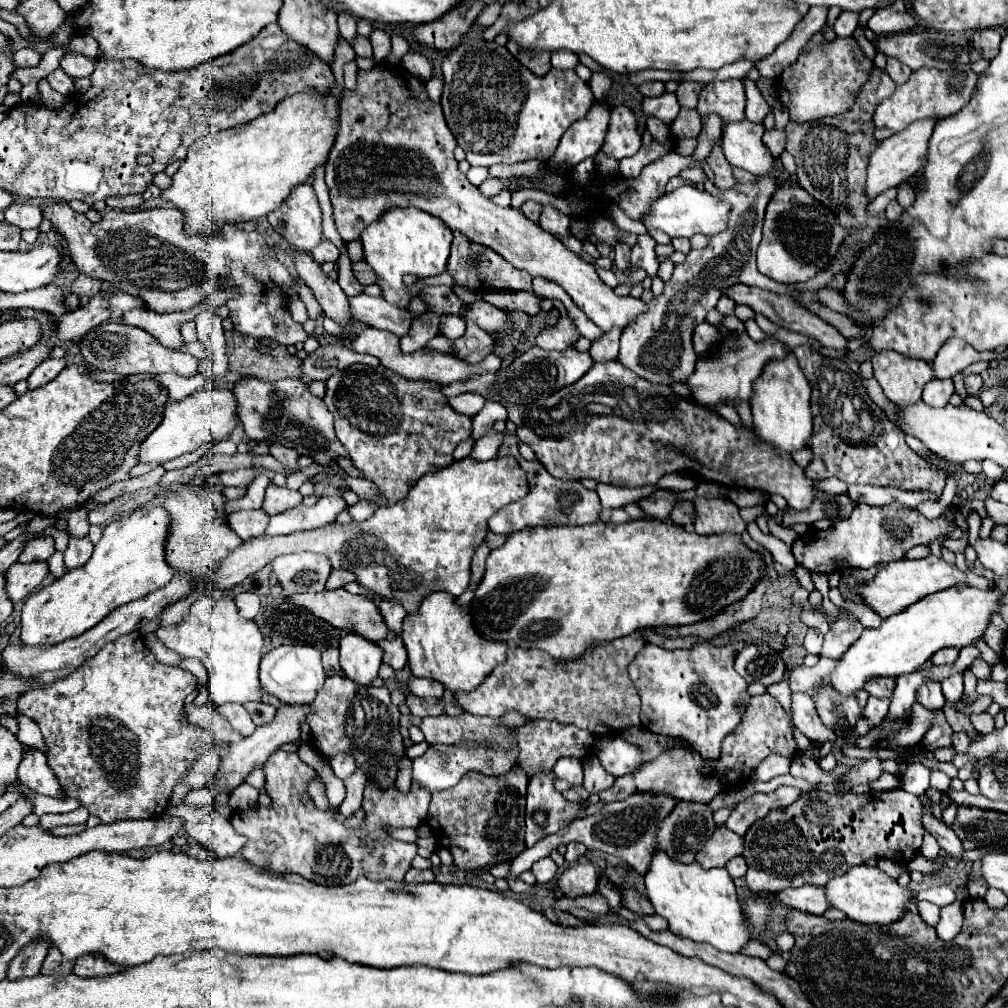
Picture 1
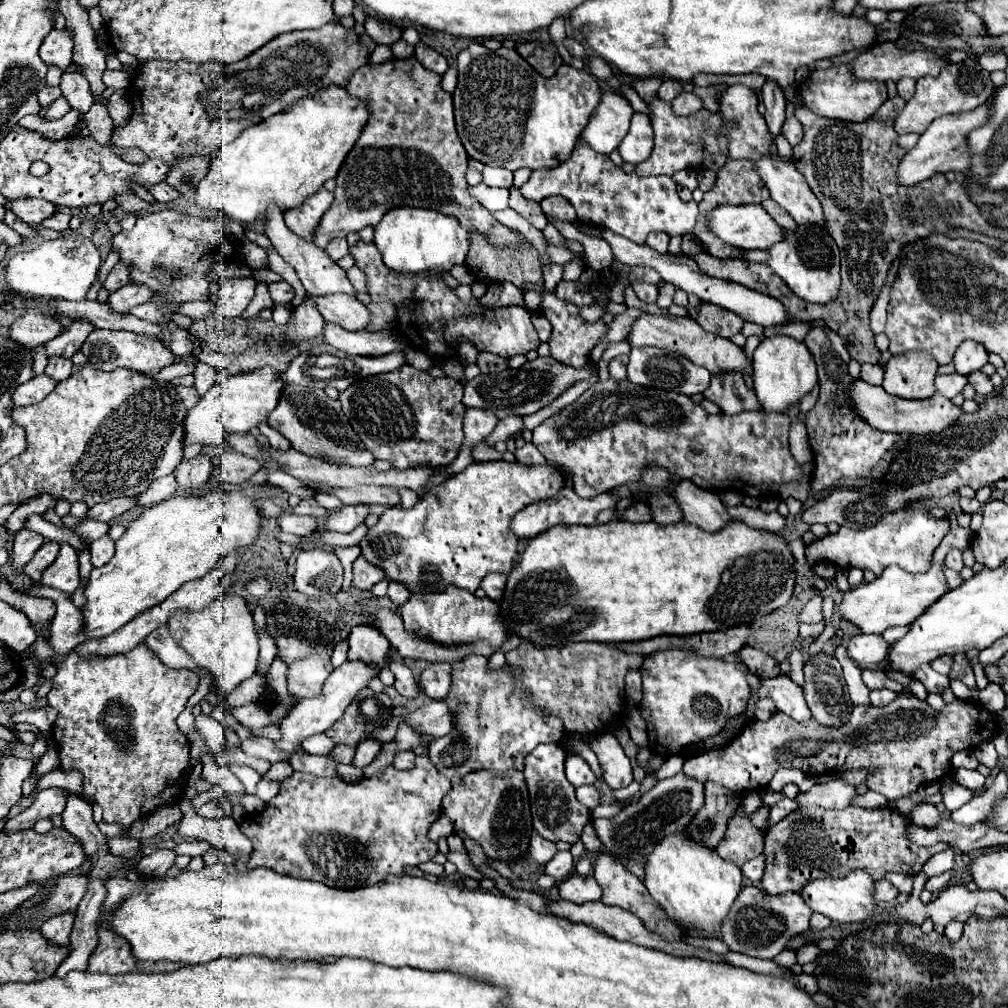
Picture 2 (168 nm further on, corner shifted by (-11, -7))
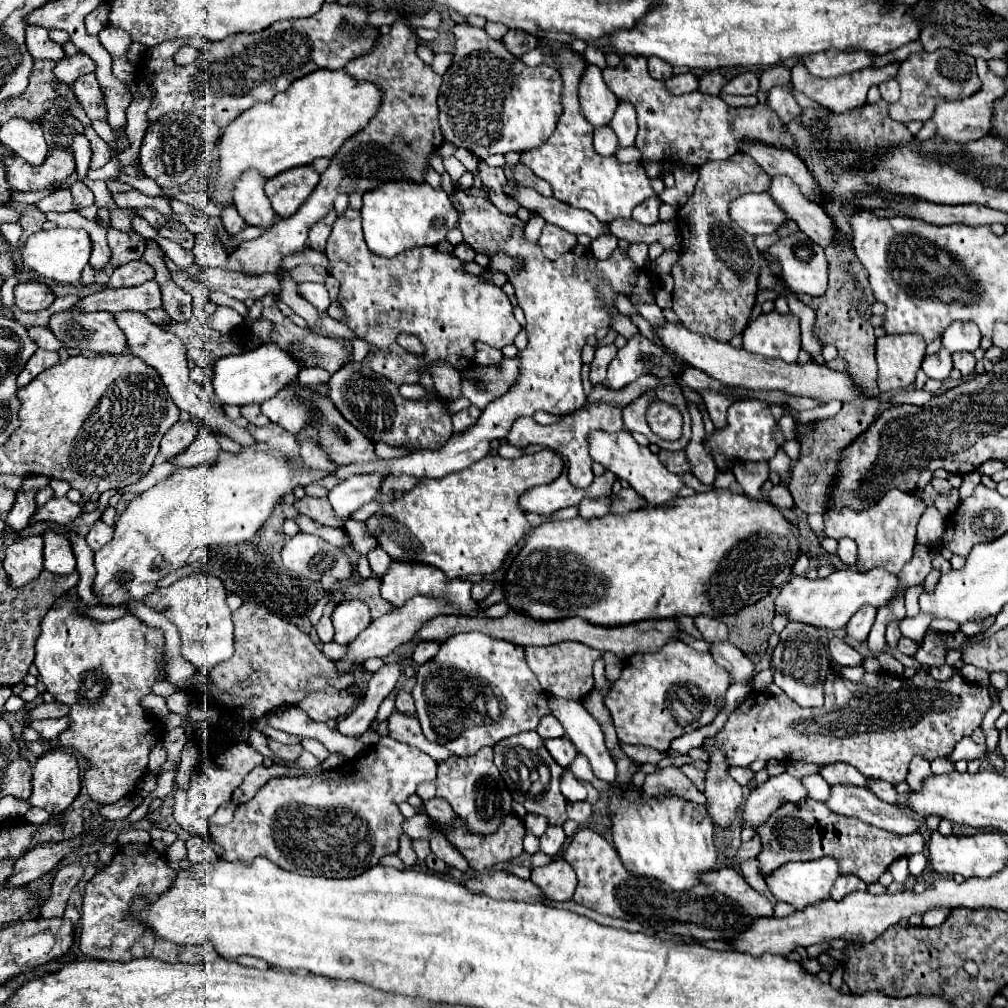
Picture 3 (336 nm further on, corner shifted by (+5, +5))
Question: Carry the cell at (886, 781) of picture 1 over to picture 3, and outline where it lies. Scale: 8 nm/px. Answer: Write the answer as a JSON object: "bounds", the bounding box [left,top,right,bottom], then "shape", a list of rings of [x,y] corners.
{"bounds":[702,671,992,785],"shape":[[[830,671],[826,677],[824,695],[826,695],[826,705],[804,709],[784,693],[780,697],[750,693],[750,697],[746,697],[734,709],[734,713],[730,713],[726,727],[718,731],[714,737],[704,739],[702,749],[708,755],[712,755],[714,749],[720,749],[728,765],[732,767],[748,767],[758,757],[762,761],[770,761],[770,759],[786,761],[788,757],[792,757],[792,761],[808,761],[820,767],[840,761],[856,767],[864,777],[884,779],[892,785],[898,785],[906,781],[908,767],[914,755],[922,755],[928,761],[934,761],[938,757],[948,757],[954,751],[954,745],[962,737],[972,735],[972,731],[980,727],[984,713],[992,707],[988,689],[980,685],[972,685],[960,675],[960,671],[956,671],[954,677],[944,683],[932,679],[928,673],[922,673],[922,671],[916,673],[912,679],[894,677],[890,673],[878,673],[878,675],[866,673],[860,685],[854,685],[852,681]]]}

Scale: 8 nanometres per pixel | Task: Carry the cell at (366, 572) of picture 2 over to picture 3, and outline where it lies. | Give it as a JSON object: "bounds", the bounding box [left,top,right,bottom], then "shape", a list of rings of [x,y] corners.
{"bounds":[344,519,376,559],"shape":[[[348,519],[344,523],[344,529],[346,529],[348,537],[350,537],[350,555],[354,559],[368,555],[376,547],[376,541],[370,537],[370,533],[366,529],[366,523],[358,523],[358,521]]]}

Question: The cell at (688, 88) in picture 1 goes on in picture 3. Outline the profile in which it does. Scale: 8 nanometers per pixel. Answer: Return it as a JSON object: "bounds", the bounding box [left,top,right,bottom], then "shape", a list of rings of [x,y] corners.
{"bounds":[698,71,726,95],"shape":[[[714,71],[714,73],[704,73],[704,75],[700,75],[700,85],[698,85],[698,89],[700,89],[702,93],[708,93],[708,95],[720,95],[720,89],[722,89],[724,83],[726,83],[726,79],[724,79],[718,71]]]}

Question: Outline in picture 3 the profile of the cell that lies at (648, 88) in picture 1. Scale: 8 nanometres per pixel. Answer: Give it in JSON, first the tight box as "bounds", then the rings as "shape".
{"bounds":[648,57,672,81],"shape":[[[650,57],[648,59],[648,69],[650,69],[650,75],[654,79],[660,79],[660,81],[666,81],[672,77],[672,67],[668,63],[664,63],[662,59],[656,59],[656,57]]]}

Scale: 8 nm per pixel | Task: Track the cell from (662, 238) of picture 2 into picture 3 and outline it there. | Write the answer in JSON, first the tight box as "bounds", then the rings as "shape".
{"bounds":[634,199,660,225],"shape":[[[646,199],[644,203],[640,203],[636,209],[634,209],[634,221],[642,223],[642,225],[654,225],[658,223],[658,207],[660,207],[660,201],[658,199]]]}

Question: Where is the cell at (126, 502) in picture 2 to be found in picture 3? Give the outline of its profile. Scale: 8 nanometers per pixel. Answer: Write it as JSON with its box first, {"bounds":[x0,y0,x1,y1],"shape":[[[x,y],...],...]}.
{"bounds":[32,497,84,525],"shape":[[[52,497],[42,509],[38,509],[32,515],[32,523],[36,521],[50,521],[50,523],[58,523],[58,525],[70,525],[76,517],[80,517],[84,513],[82,503],[72,503],[66,497]]]}

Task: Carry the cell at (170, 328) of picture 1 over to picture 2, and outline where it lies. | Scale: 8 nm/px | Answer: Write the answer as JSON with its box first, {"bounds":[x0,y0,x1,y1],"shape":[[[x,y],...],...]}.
{"bounds":[194,363,218,395],"shape":[[[196,363],[194,377],[196,377],[194,387],[196,387],[198,395],[204,395],[204,393],[206,393],[206,391],[216,383],[216,379],[218,379],[216,371],[214,371],[210,365],[206,365],[206,363]]]}

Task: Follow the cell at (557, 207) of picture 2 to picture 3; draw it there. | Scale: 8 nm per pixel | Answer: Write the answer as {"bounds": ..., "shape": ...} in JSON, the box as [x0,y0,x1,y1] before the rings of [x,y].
{"bounds":[512,163,552,197],"shape":[[[518,163],[518,165],[512,169],[512,173],[514,173],[514,179],[518,181],[518,185],[530,187],[530,189],[538,191],[538,193],[544,195],[544,197],[550,197],[550,195],[552,195],[552,189],[548,187],[548,183],[546,183],[544,179],[540,179],[540,177],[532,175],[532,171],[528,171],[528,167],[524,167],[522,163]]]}

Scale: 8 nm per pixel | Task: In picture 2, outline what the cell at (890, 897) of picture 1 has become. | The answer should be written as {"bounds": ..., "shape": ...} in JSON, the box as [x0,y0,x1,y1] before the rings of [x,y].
{"bounds":[800,871,876,923],"shape":[[[850,871],[844,879],[814,879],[800,889],[802,899],[814,913],[822,913],[834,923],[864,923],[870,921],[876,911],[876,901],[872,899],[872,879],[866,871]]]}

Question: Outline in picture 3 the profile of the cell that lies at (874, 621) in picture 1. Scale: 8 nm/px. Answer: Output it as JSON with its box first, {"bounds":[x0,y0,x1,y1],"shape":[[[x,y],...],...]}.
{"bounds":[898,613,930,641],"shape":[[[918,613],[916,617],[904,617],[904,619],[900,619],[898,625],[900,625],[902,635],[906,635],[906,637],[910,637],[914,641],[922,641],[924,633],[926,633],[926,629],[930,625],[930,617]]]}

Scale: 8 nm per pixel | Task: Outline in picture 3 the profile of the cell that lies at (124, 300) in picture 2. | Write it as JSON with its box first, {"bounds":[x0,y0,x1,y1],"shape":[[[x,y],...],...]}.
{"bounds":[106,259,154,289],"shape":[[[138,259],[138,261],[126,263],[126,265],[118,267],[118,269],[114,269],[114,273],[110,275],[106,287],[108,289],[134,287],[134,285],[142,285],[142,283],[150,281],[152,277],[154,277],[154,269],[144,259]]]}

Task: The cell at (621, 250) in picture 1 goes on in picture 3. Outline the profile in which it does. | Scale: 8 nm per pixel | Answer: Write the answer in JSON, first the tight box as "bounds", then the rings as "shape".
{"bounds":[628,243,648,269],"shape":[[[634,243],[628,247],[628,255],[632,261],[636,261],[638,269],[644,269],[648,265],[648,245],[644,243]]]}

